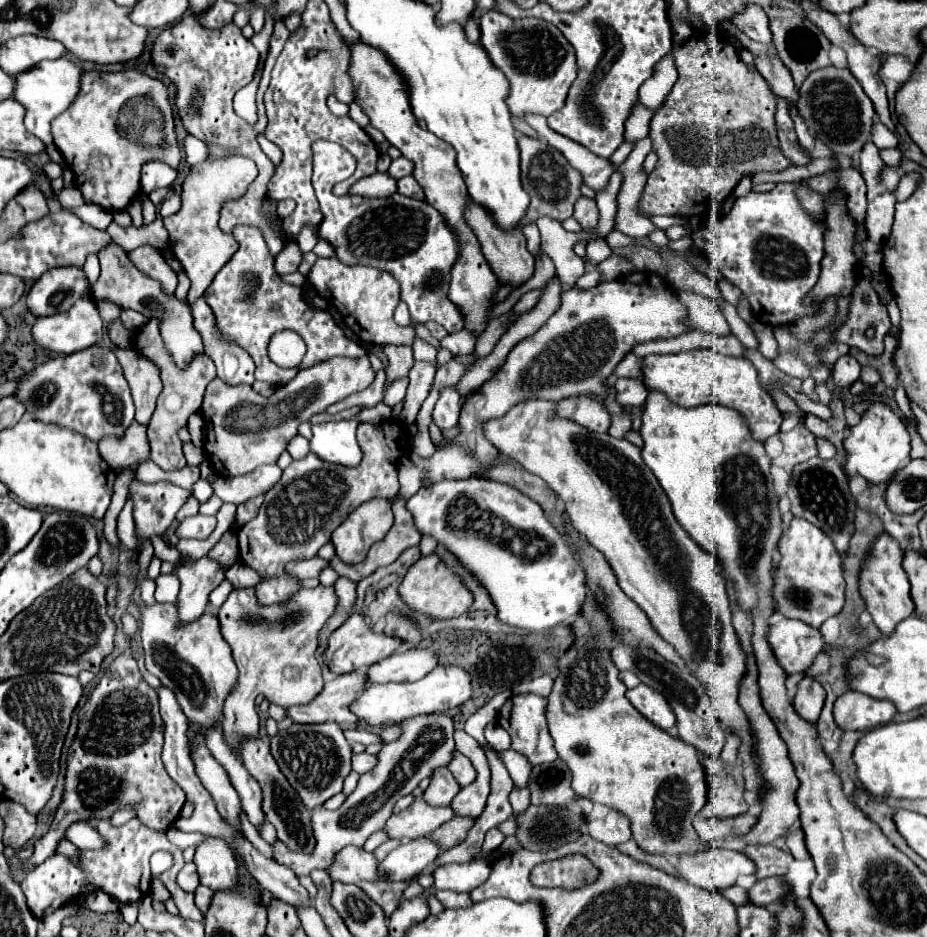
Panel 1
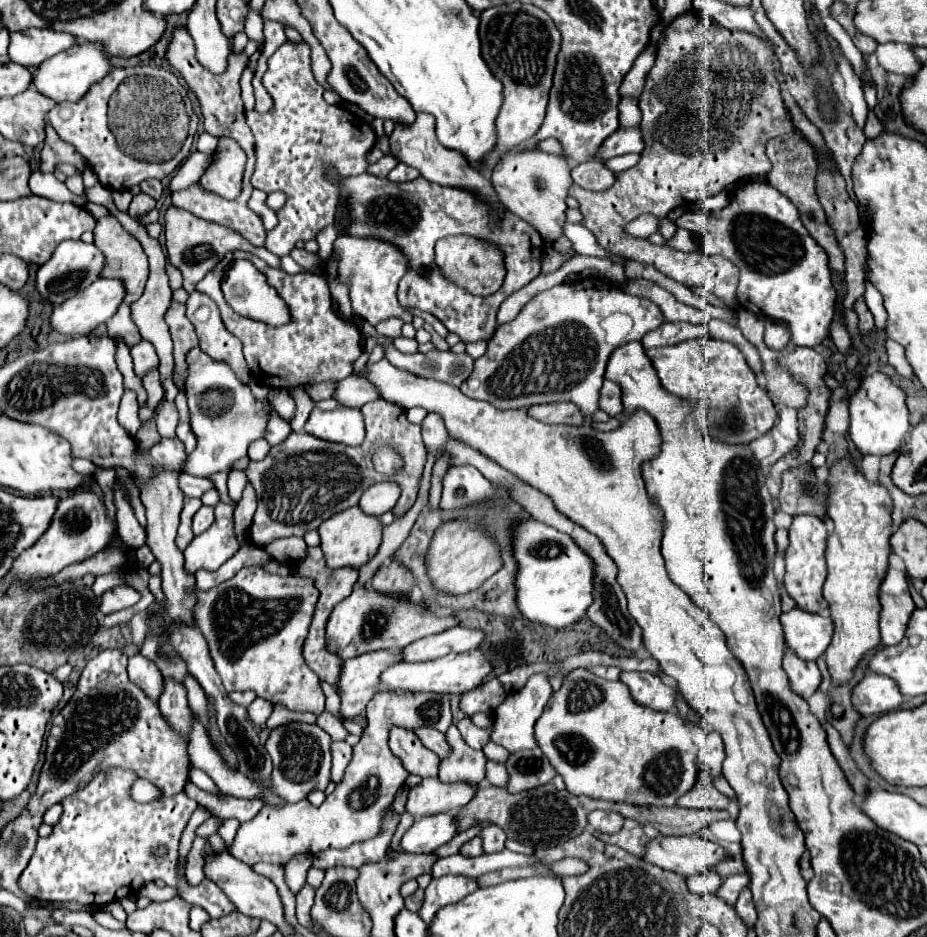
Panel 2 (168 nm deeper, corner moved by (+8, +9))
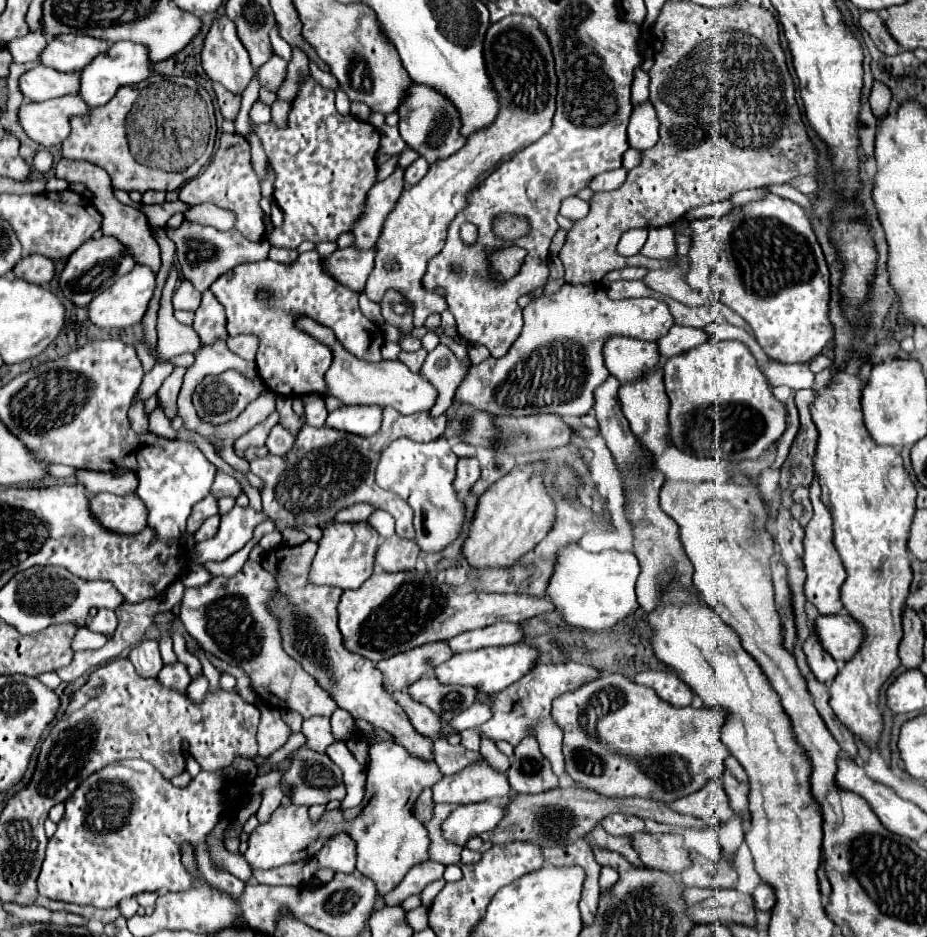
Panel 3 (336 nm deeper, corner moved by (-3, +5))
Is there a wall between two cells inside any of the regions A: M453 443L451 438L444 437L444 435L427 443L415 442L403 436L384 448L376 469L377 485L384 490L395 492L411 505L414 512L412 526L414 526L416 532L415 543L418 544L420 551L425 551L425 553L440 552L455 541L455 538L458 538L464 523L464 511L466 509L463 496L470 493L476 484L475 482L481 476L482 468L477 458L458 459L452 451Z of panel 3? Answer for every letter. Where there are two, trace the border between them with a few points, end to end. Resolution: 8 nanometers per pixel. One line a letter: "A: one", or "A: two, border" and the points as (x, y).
A: two, border (458, 459), (455, 465), (452, 486), (462, 496)

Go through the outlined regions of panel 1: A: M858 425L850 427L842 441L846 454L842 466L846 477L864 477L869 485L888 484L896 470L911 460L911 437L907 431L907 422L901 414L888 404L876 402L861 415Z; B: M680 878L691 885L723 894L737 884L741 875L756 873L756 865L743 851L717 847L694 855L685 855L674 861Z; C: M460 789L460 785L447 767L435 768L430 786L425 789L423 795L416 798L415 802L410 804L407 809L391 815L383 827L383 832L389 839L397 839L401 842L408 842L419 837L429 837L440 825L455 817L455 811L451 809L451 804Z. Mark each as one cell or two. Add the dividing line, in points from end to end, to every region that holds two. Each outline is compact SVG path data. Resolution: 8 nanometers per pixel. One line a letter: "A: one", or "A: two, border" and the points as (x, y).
A: one
B: one
C: two, border (420, 796), (429, 804), (450, 807)

